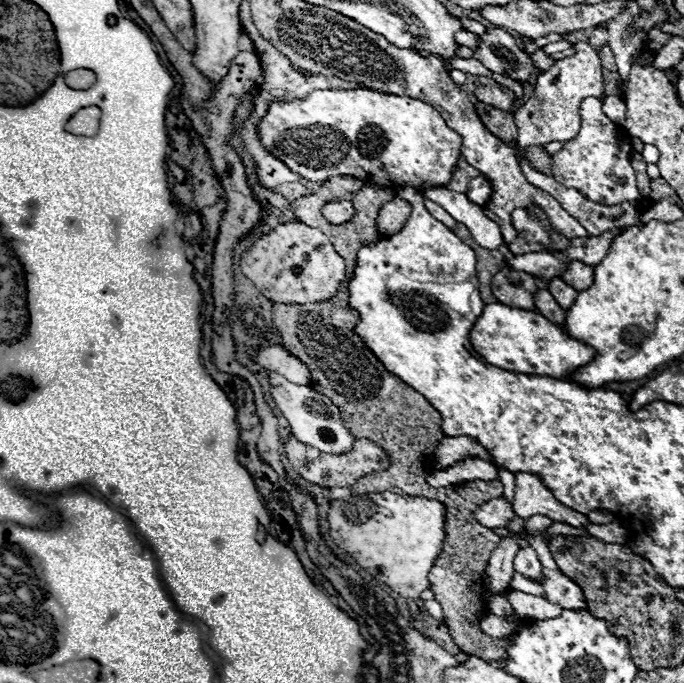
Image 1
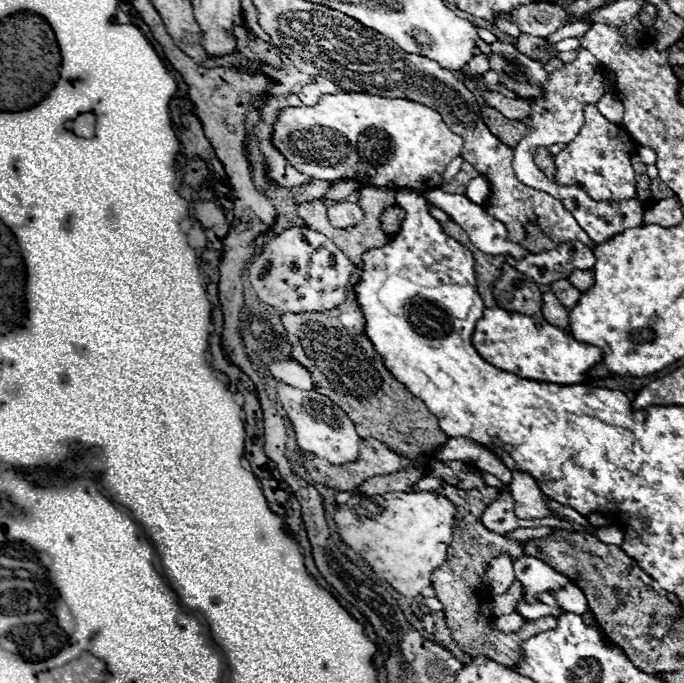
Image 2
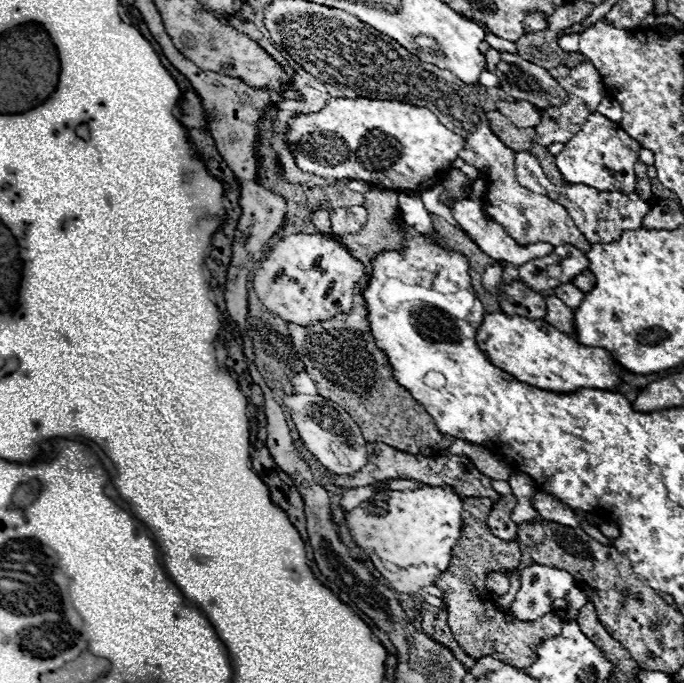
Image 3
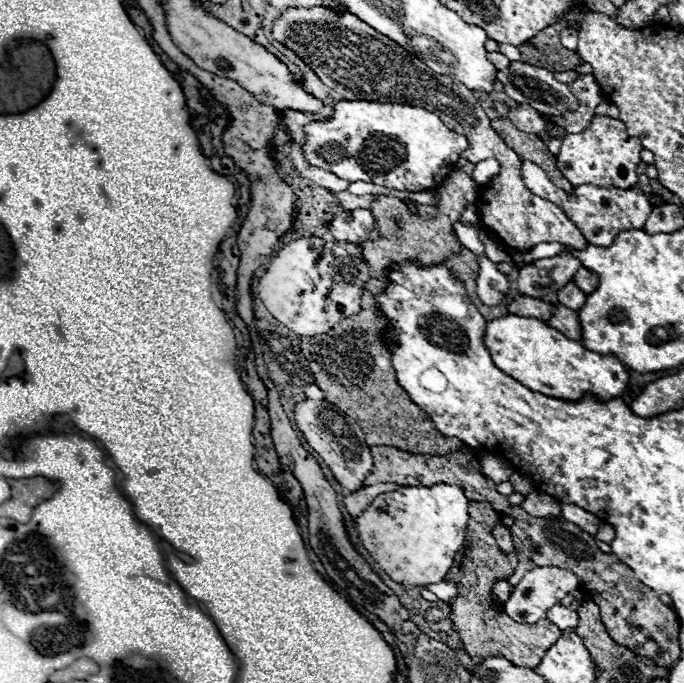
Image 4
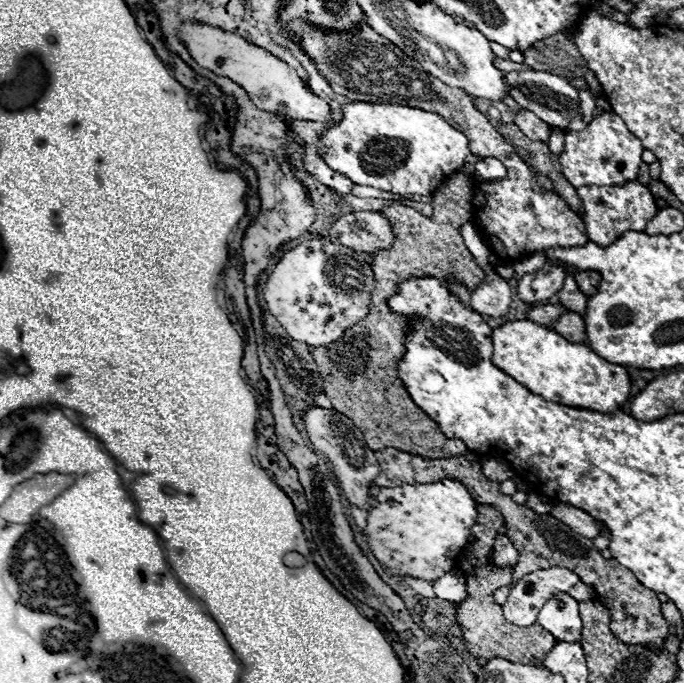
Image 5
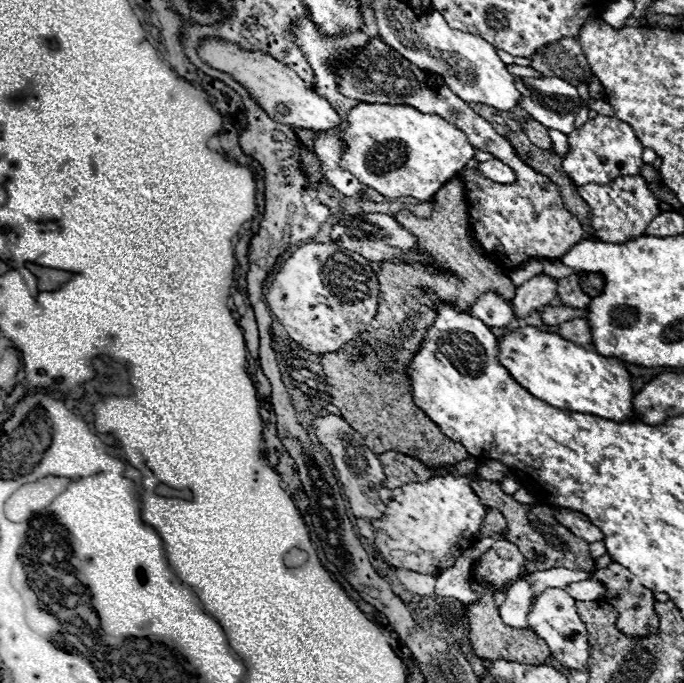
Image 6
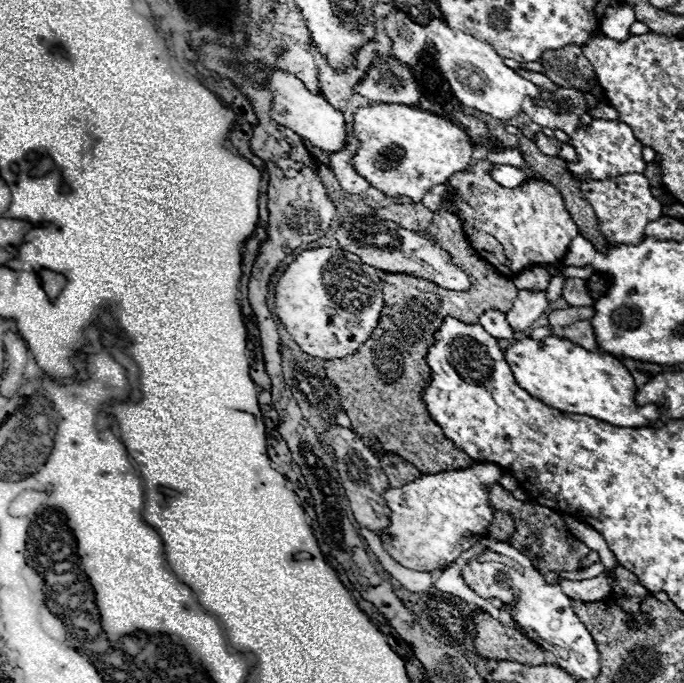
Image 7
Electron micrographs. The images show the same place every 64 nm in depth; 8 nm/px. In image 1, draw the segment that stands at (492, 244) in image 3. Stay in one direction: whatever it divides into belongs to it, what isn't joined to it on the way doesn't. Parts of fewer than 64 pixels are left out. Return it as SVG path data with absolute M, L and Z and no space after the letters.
M428 188L426 196L434 202L438 202L450 216L454 216L458 222L466 224L466 228L470 230L472 238L476 240L476 244L484 246L484 248L498 248L504 240L500 234L500 228L496 222L492 222L480 206L472 204L466 194L460 192L452 192L446 188Z

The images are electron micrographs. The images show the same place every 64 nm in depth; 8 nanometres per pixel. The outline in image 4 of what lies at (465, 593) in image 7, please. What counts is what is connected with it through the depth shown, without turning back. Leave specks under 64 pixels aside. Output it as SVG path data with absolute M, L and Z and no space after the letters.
M442 580L442 582L436 582L436 584L432 584L432 586L426 586L430 592L434 592L442 602L450 602L454 596L456 596L456 584L452 584L452 582L446 582L446 580Z

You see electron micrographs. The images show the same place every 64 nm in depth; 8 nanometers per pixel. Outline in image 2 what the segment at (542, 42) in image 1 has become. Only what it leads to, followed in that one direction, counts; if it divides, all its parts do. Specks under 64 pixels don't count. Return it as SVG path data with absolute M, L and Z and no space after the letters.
M589 19L584 21L575 22L574 24L566 25L558 29L555 33L550 34L547 37L547 40L551 44L555 44L567 37L579 37L584 35L591 26Z

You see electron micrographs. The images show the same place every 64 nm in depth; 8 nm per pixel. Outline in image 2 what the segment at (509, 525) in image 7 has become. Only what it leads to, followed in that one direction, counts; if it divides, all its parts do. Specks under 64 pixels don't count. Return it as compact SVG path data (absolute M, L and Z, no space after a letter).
M470 490L470 502L464 502L462 508L462 516L456 514L456 530L452 536L452 542L448 544L448 556L454 558L446 558L440 568L436 568L430 576L432 580L432 588L436 592L436 598L442 602L444 606L444 616L446 616L446 624L454 636L454 642L462 648L462 652L474 656L488 656L494 662L500 662L504 666L514 666L518 662L520 656L520 644L534 636L536 632L542 630L550 630L556 626L556 618L548 616L542 620L528 620L520 630L510 632L510 634L502 634L502 632L494 632L492 630L492 620L494 614L490 610L490 590L484 584L482 576L490 564L490 560L498 554L498 552L508 552L512 556L512 560L516 560L522 554L522 546L516 540L508 540L500 534L490 532L488 528L484 528L484 524L474 516L480 514L492 500L482 496L478 490Z

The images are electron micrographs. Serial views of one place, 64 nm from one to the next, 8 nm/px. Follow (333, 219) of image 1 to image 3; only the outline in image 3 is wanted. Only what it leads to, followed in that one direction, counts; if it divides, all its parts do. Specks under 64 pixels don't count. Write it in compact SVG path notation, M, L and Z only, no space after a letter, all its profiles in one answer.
M346 206L346 208L334 208L330 212L332 230L338 234L352 234L358 232L366 222L368 212L362 206Z

